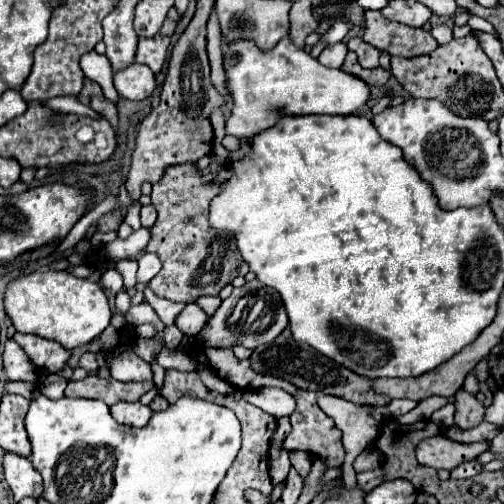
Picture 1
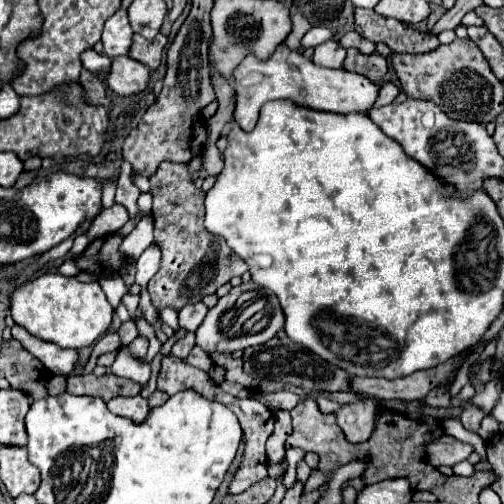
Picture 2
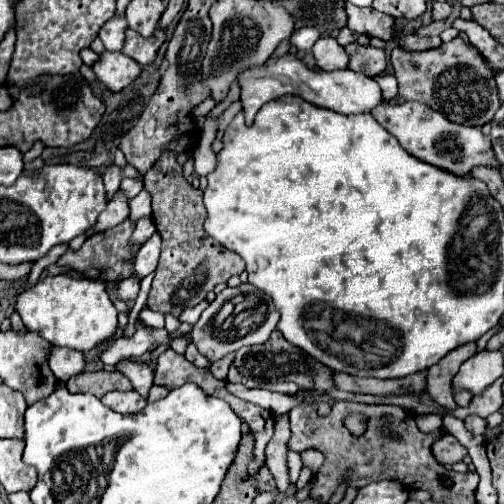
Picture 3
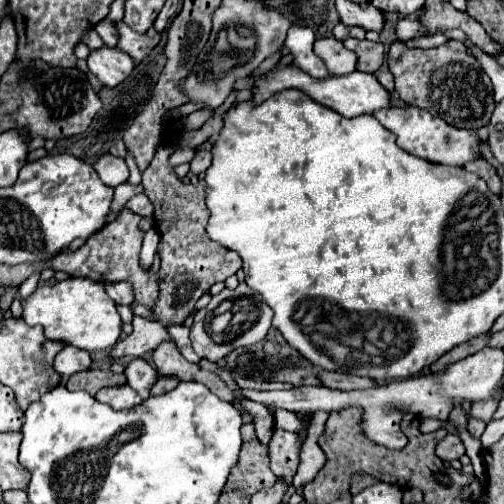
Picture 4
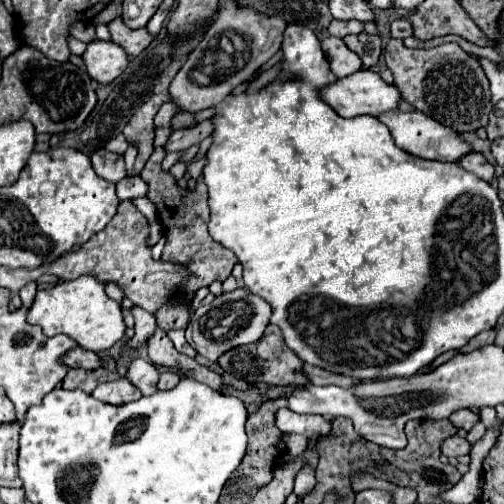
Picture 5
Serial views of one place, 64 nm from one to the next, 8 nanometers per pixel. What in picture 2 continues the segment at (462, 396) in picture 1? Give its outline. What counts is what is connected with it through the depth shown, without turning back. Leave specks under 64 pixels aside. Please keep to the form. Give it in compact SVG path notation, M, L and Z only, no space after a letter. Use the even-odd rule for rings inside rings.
M468 400L468 402L462 406L460 422L462 422L462 426L464 426L466 430L476 432L476 430L480 428L480 422L482 422L484 416L486 416L486 414L484 414L476 404L472 404L472 400Z

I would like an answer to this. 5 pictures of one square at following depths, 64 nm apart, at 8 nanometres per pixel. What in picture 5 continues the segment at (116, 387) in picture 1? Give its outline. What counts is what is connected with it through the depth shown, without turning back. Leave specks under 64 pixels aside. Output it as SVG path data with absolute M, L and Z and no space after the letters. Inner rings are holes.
M96 368L96 370L70 370L62 382L62 386L66 390L76 390L82 388L84 392L92 392L100 382L108 382L108 380L118 380L120 374L118 372L110 372L104 368Z

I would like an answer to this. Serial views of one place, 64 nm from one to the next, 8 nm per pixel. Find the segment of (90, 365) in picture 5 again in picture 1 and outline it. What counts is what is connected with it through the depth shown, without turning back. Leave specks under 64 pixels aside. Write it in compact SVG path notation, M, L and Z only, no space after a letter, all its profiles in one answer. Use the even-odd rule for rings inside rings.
M18 332L14 336L14 340L20 344L20 348L30 356L30 360L38 368L48 370L52 374L60 372L70 358L70 352L66 348L62 348L60 344L56 344L54 340L44 340L40 336L18 334Z

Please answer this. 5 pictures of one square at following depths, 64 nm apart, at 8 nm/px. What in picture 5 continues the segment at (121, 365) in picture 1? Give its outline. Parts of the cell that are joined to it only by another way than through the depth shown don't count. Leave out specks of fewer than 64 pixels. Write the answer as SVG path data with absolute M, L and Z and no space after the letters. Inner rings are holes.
M142 358L132 360L126 378L142 392L142 396L150 396L156 392L156 384L158 384L158 370L152 362L146 362Z

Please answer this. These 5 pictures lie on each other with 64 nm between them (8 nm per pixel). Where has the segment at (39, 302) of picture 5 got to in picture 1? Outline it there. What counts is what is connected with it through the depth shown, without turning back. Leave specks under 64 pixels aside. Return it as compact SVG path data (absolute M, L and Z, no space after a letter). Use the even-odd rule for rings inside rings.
M62 270L32 272L12 280L4 294L4 308L14 328L24 334L36 334L60 342L66 350L90 344L110 324L112 310L100 284L82 280Z

